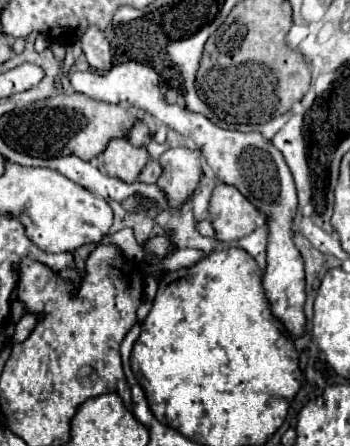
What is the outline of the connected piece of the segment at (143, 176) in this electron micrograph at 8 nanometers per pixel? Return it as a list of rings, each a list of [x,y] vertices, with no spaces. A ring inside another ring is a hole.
[[[150,161],[150,163],[142,169],[142,173],[140,173],[138,179],[140,179],[142,183],[156,183],[160,175],[162,175],[160,163],[158,163],[158,161]]]

